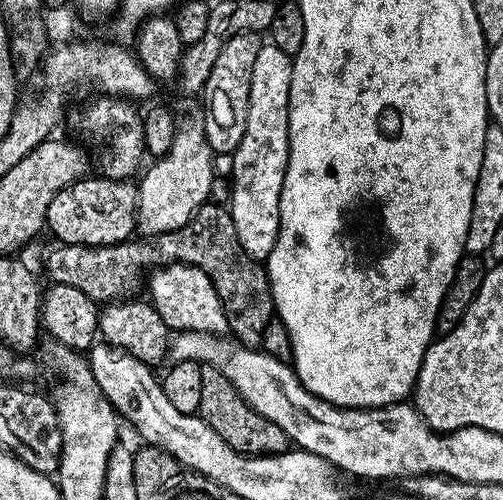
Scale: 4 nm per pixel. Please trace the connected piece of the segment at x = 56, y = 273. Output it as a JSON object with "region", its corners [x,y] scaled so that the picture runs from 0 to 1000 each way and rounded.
{"region":[[[425,400],[412,402],[388,424],[358,456],[350,456],[332,468],[316,468],[304,480],[290,480],[290,486],[252,480],[237,484],[233,492],[161,492],[143,488],[127,492],[109,490],[109,500],[91,516],[91,548],[105,570],[135,568],[135,576],[151,576],[167,584],[185,604],[217,608],[241,604],[268,594],[274,578],[284,578],[286,548],[282,538],[288,532],[312,536],[316,532],[342,532],[350,524],[364,524],[370,532],[398,536],[421,560],[429,576],[429,592],[437,592],[437,608],[445,616],[449,634],[449,658],[461,670],[463,682],[475,684],[479,692],[499,696],[519,694],[525,656],[547,634],[545,594],[537,582],[537,556],[529,550],[529,534],[515,518],[503,516],[477,488],[477,472],[469,472],[469,448],[461,448],[461,432],[447,410],[431,412]]]}

